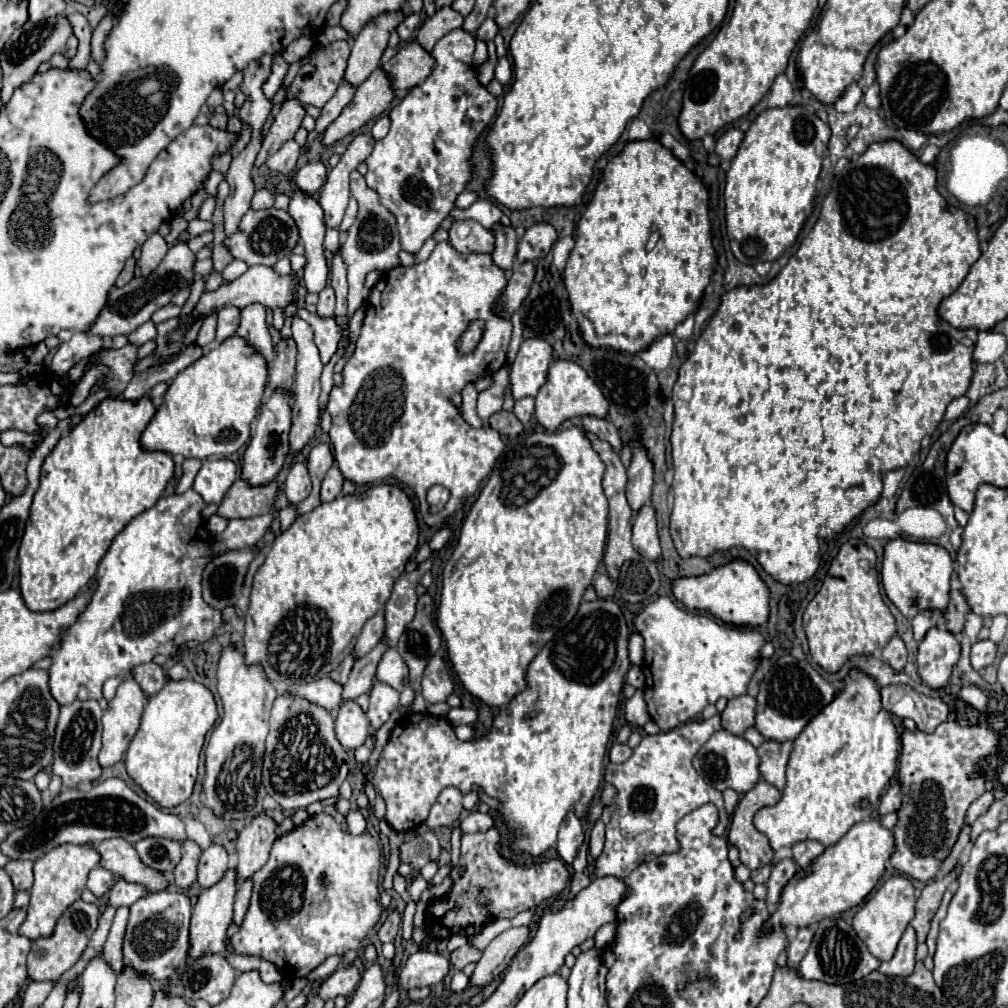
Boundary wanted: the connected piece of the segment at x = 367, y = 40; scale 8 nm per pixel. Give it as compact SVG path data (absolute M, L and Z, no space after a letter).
M403 12L381 14L377 20L371 20L355 38L351 46L351 56L343 80L351 86L363 84L379 66L383 50L387 48L387 40L393 28L403 20Z

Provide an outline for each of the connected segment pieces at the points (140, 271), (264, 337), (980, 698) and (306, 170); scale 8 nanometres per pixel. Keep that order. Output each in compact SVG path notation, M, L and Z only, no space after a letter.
M153 232L147 238L147 242L141 246L141 258L137 260L135 276L149 276L161 264L165 254L167 254L167 244L165 244L163 236Z
M251 304L241 310L241 326L237 330L237 336L255 348L267 360L267 364L275 358L273 340L265 326L265 308L261 304Z
M970 685L962 688L960 697L978 711L982 712L987 708L988 699L983 691L976 686Z
M309 162L295 174L297 188L305 194L311 194L311 196L321 190L321 186L325 184L325 178L327 178L327 168L321 162L317 162L317 164Z

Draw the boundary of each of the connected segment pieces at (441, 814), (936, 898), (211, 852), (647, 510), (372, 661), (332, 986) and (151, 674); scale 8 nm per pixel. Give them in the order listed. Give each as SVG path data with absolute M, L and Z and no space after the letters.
M445 788L437 802L431 806L431 812L425 820L425 824L433 830L433 828L441 828L441 826L451 826L459 820L459 816L463 814L463 806L461 806L461 792L457 792L457 788Z
M953 870L951 874L947 874L945 878L941 880L931 880L923 892L921 892L921 898L917 900L915 904L915 918L911 920L911 926L915 928L917 932L917 942L919 944L925 944L925 936L929 932L929 926L931 926L931 920L939 908L939 902L941 902L941 896L943 892L947 890L947 886L957 878L957 870Z
M213 844L201 854L197 882L201 888L211 888L225 876L227 870L229 870L229 858L227 858L225 848Z
M651 506L641 508L641 512L635 516L635 522L633 522L633 548L651 562L659 560L659 556L661 556L655 510Z
M379 642L367 656L355 662L349 682L343 686L343 700L357 700L361 694L367 694L375 680L377 664L385 652L385 642Z
M341 966L329 978L323 980L323 984L319 988L319 996L323 1000L337 998L337 996L349 998L349 996L353 996L359 980L361 980L361 972L357 966Z
M155 662L137 666L133 670L133 678L137 680L137 684L145 692L145 696L155 696L165 686L165 682L167 682L167 676L165 676L163 666L159 666Z

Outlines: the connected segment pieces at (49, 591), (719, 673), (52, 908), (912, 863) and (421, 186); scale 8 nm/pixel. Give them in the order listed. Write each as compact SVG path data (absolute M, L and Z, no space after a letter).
M141 398L137 400L137 404L129 404L127 400L103 400L95 410L91 410L85 420L81 420L81 424L77 428L73 428L67 436L63 436L59 440L59 444L55 446L55 450L45 458L45 464L41 468L41 486L39 490L35 492L35 498L33 498L33 506L31 506L31 516L27 520L27 526L25 526L25 534L23 534L23 540L21 540L21 548L19 548L19 572L21 572L21 578L19 578L19 590L21 590L21 596L25 600L25 606L33 612L51 612L51 610L57 610L59 606L67 604L69 600L73 600L95 576L97 572L97 566L101 562L101 558L105 556L107 548L111 546L113 538L141 512L145 512L147 508L151 508L159 496L163 494L167 482L173 478L173 460L169 454L165 452L145 452L141 448L141 434L145 430L145 426L149 424L149 420L153 418L155 414L155 406L149 398Z
M667 596L649 602L635 618L635 628L645 640L643 698L651 720L663 732L685 724L719 698L731 700L747 694L747 684L759 664L759 650L765 644L755 628L737 628L687 612Z
M63 844L47 852L43 858L35 860L33 874L35 882L31 888L31 902L27 908L27 918L19 928L19 934L29 940L47 938L53 934L53 928L59 920L59 916L69 908L75 900L81 898L81 892L85 890L87 874L99 864L99 856L93 848L77 846L77 844Z
M955 720L941 724L937 732L909 732L901 736L899 778L905 788L905 804L893 828L897 850L891 864L905 876L919 882L935 878L941 860L953 848L967 808L985 792L985 776L973 776L979 760L997 752L997 736L987 726L959 726Z
M453 30L443 36L431 56L435 60L435 68L429 78L411 88L409 94L389 112L391 128L389 134L375 142L371 156L365 160L369 170L365 174L367 186L379 194L381 204L397 218L397 228L401 236L401 248L409 254L417 254L419 248L439 224L449 216L455 208L455 198L465 190L465 182L471 178L471 154L479 134L491 124L497 112L497 100L487 92L485 86L479 84L473 68L473 52L475 52L475 36Z

